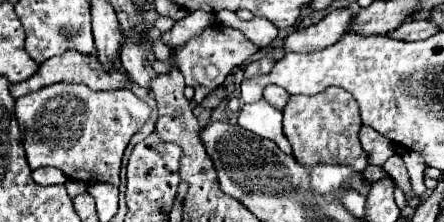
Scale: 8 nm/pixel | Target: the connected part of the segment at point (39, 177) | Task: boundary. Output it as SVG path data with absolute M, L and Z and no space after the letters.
M37 168L33 170L33 180L41 186L57 186L57 184L65 184L67 176L63 172L59 172L57 168Z

